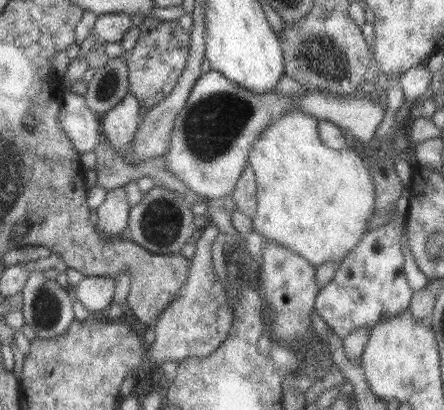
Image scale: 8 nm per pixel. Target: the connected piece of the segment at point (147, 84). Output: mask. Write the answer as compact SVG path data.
M145 17L138 25L138 38L134 46L123 51L119 58L127 67L127 91L130 91L140 107L148 109L156 105L176 84L184 62L188 58L189 33L180 29L177 20L158 20Z

